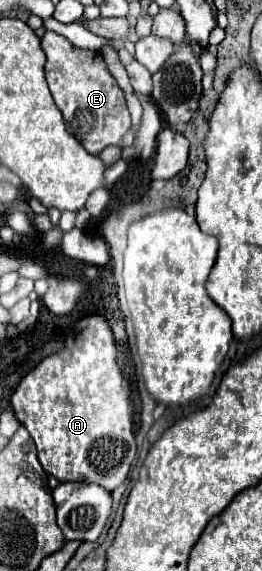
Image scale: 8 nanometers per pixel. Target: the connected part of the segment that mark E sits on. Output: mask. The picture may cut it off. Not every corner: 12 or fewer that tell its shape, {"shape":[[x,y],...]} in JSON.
{"shape":[[41,38],[47,84],[71,136],[91,154],[131,126],[99,52]]}

